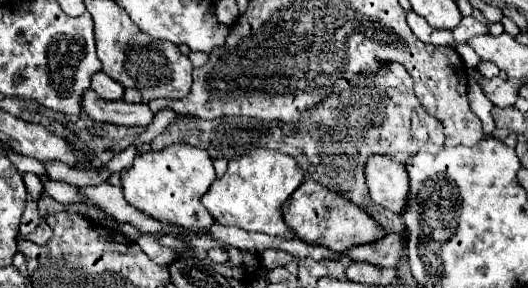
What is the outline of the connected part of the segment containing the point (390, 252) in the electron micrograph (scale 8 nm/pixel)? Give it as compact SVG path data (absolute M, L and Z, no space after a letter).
M390 233L374 243L350 247L346 255L352 261L364 261L378 267L394 267L402 255L402 237L396 233Z

